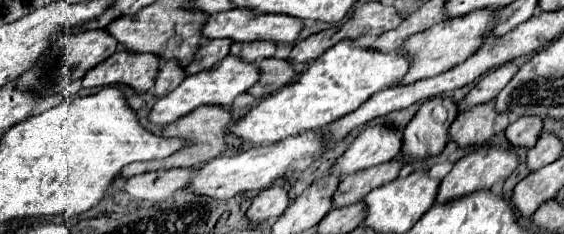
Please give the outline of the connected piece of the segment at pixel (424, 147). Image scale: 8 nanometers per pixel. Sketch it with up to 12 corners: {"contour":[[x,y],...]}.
{"contour":[[451,98],[423,102],[403,130],[403,154],[437,156],[457,116]]}

